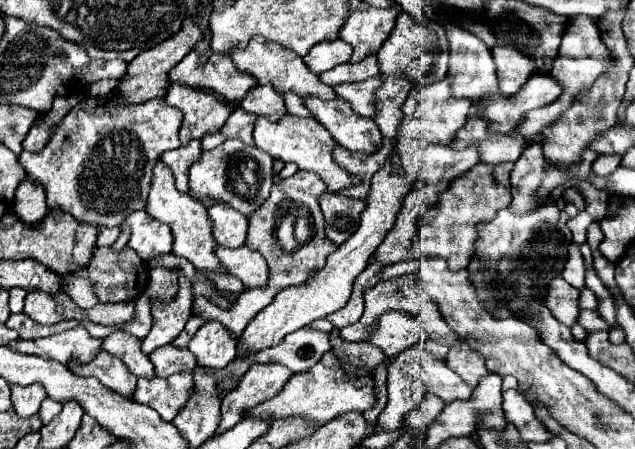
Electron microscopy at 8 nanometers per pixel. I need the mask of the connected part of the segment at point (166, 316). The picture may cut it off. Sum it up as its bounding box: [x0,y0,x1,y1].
[141,270,193,354]

